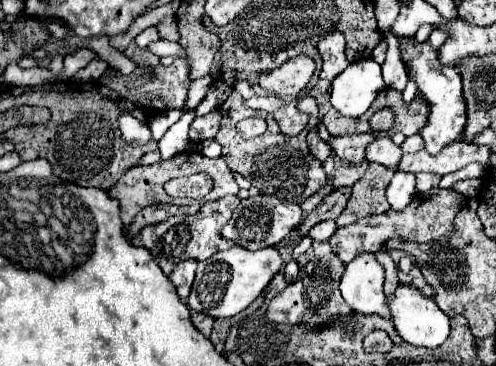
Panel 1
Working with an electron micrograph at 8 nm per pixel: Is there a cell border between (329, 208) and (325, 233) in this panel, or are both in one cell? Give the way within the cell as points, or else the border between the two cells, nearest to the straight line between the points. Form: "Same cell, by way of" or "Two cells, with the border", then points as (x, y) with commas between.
Two cells, with the border (307, 235), (309, 233), (309, 230), (311, 230), (311, 228), (313, 228), (315, 224), (318, 224), (319, 222), (324, 222), (325, 220), (335, 219)

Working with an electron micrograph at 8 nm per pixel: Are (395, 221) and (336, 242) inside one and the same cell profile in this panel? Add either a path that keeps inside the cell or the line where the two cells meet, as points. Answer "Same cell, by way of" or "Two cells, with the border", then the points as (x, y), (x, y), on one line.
Same cell, by way of (371, 232), (355, 230)

